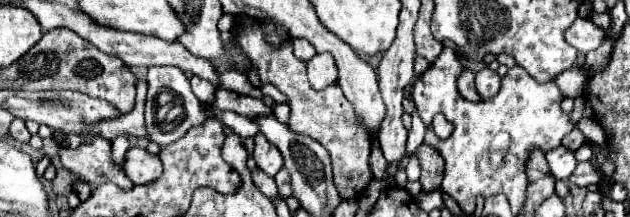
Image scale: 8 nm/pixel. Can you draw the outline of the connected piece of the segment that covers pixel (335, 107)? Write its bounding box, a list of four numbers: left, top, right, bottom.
[237,16,373,200]

